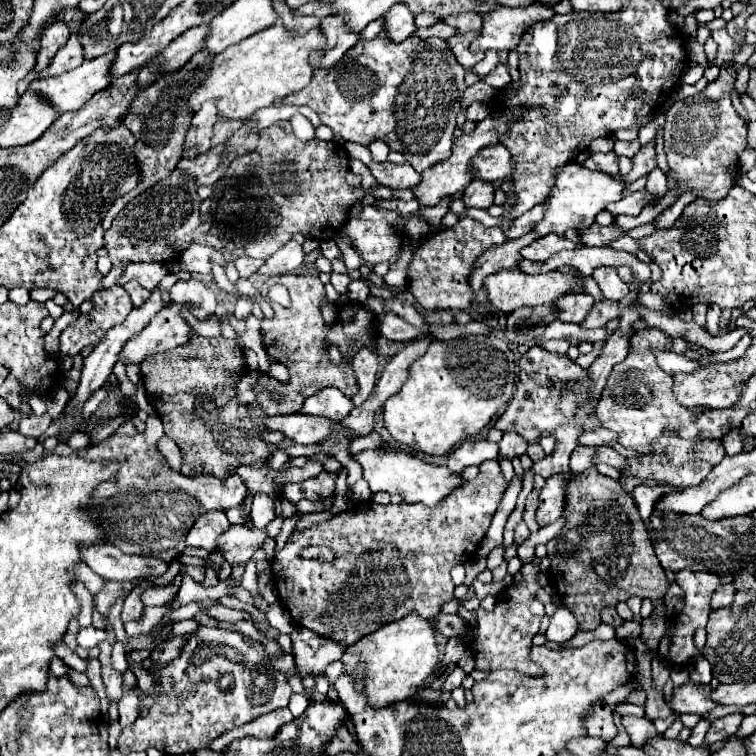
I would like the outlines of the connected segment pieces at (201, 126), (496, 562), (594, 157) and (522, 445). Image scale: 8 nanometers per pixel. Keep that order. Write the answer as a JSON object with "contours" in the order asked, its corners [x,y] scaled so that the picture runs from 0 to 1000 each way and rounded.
{"contours":[[[[272,134],[254,156],[254,167],[246,177],[243,196],[249,198],[254,190],[265,196],[265,201],[275,201],[280,196],[280,177],[288,148],[283,134]]],[[[665,721],[653,725],[643,737],[644,751],[652,755],[656,750],[659,750],[667,741],[667,730],[668,728]]],[[[810,198],[810,201],[804,201],[804,204],[780,204],[778,206],[778,212],[772,214],[772,220],[775,222],[780,222],[780,225],[794,225],[794,228],[802,228],[802,230],[817,230],[817,204]]],[[[672,569],[672,571],[667,571],[667,577],[661,582],[661,606],[664,603],[675,603],[675,606],[690,603],[696,598],[696,590],[698,590],[696,582],[685,571]]]]}

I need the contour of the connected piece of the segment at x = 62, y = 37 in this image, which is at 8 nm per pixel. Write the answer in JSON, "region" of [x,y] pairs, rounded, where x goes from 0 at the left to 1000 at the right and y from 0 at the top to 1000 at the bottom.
{"region":[[[82,26],[71,29],[69,34],[63,34],[63,37],[58,40],[58,45],[56,45],[56,63],[53,63],[50,79],[48,79],[48,93],[50,93],[50,95],[58,93],[58,90],[66,85],[69,74],[87,58],[90,48],[93,48],[93,37],[90,37],[90,32],[82,29]]]}

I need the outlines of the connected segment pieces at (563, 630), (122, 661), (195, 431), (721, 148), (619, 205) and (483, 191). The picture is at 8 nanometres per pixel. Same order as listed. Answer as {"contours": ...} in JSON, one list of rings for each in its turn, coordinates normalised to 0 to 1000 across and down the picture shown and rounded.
{"contours":[[[[738,804],[730,817],[728,817],[728,828],[722,833],[722,847],[730,849],[749,849],[754,847],[759,839],[765,836],[765,823],[759,817],[759,812],[751,804]]],[[[151,852],[148,878],[151,878],[151,886],[156,886],[156,889],[161,889],[161,886],[169,881],[169,876],[167,876],[167,870],[164,870],[164,857],[161,857],[159,852]]],[[[254,444],[254,450],[246,458],[222,463],[217,468],[198,471],[188,479],[188,508],[193,513],[196,532],[204,537],[206,548],[217,558],[217,571],[222,579],[228,579],[238,598],[241,598],[241,627],[243,630],[262,630],[262,627],[280,627],[286,632],[299,632],[304,627],[312,627],[317,616],[331,619],[354,619],[354,608],[360,603],[362,590],[347,582],[347,566],[333,558],[328,542],[331,537],[323,537],[312,526],[312,508],[310,495],[325,495],[325,479],[323,466],[315,460],[310,450],[299,447],[267,447]]],[[[960,82],[952,87],[950,106],[939,108],[931,122],[892,135],[892,140],[881,148],[878,198],[886,220],[884,246],[889,249],[892,241],[899,241],[899,257],[918,251],[934,265],[952,265],[974,243],[976,209],[989,190],[989,164],[968,140],[968,119],[974,119],[974,93],[971,82]]],[[[847,251],[847,254],[836,254],[836,257],[825,259],[825,262],[823,262],[823,265],[817,265],[817,267],[804,270],[804,272],[802,272],[802,278],[804,278],[804,280],[810,280],[812,286],[817,286],[817,283],[844,286],[844,283],[847,283],[847,278],[849,278],[854,270],[860,270],[862,265],[865,265],[865,259],[862,259],[862,257],[857,257],[854,251]]],[[[624,238],[624,243],[614,251],[611,259],[614,270],[622,275],[646,275],[651,272],[653,265],[653,241],[643,241],[643,238]]]]}

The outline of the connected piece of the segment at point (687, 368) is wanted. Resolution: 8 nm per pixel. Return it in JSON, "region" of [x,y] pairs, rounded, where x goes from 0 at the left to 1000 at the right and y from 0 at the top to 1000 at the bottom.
{"region":[[[868,466],[868,476],[873,487],[884,495],[902,495],[902,492],[918,492],[921,487],[931,487],[923,476],[913,476],[894,466]]]}

